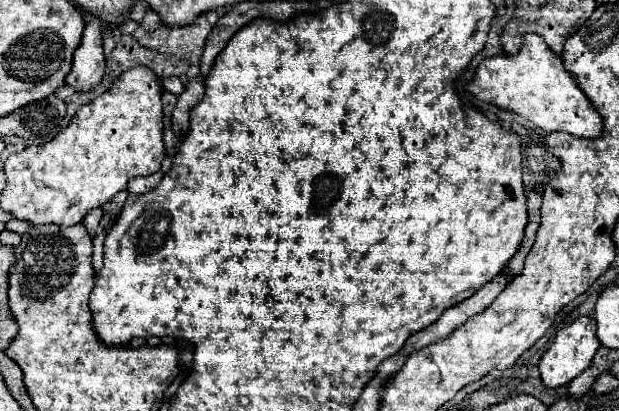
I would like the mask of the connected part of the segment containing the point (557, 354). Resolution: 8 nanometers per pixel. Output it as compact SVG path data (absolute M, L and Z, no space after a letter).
M583 315L583 317L575 319L571 325L557 331L555 341L551 343L551 347L547 349L547 353L539 361L541 379L547 387L555 389L555 387L571 383L579 373L583 373L591 365L591 359L601 345L595 331L597 331L597 327L595 327L595 319L591 315Z

